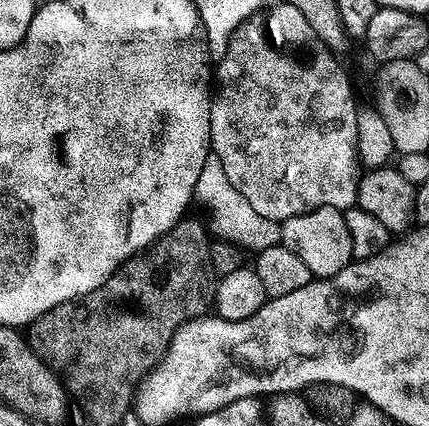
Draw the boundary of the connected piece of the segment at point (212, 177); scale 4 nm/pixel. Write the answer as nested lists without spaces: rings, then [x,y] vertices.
[[[210,155],[203,163],[203,171],[199,171],[199,183],[195,183],[193,201],[205,208],[205,213],[209,216],[208,232],[218,242],[229,247],[236,247],[238,250],[250,249],[250,254],[253,255],[278,244],[278,222],[259,215],[259,211],[255,211],[255,207],[251,207],[251,203],[247,203],[247,199],[243,199],[243,195],[239,195],[235,187],[231,187],[231,179],[227,179],[227,174],[223,172],[223,163],[219,163],[217,157]]]

